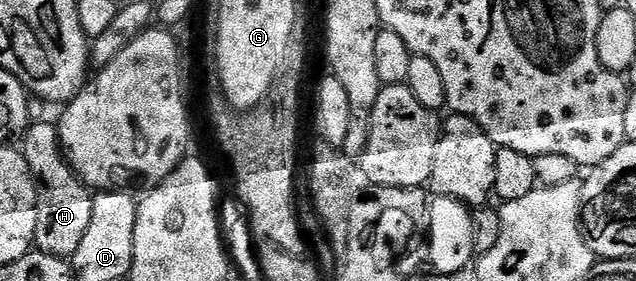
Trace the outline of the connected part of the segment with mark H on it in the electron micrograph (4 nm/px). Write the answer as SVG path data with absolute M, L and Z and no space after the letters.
M32 121L21 139L21 149L39 185L34 249L40 254L52 254L69 260L77 252L81 239L85 237L85 231L89 228L89 216L93 216L92 191L79 179L79 175L68 162L63 145L59 142L59 127L54 121Z

